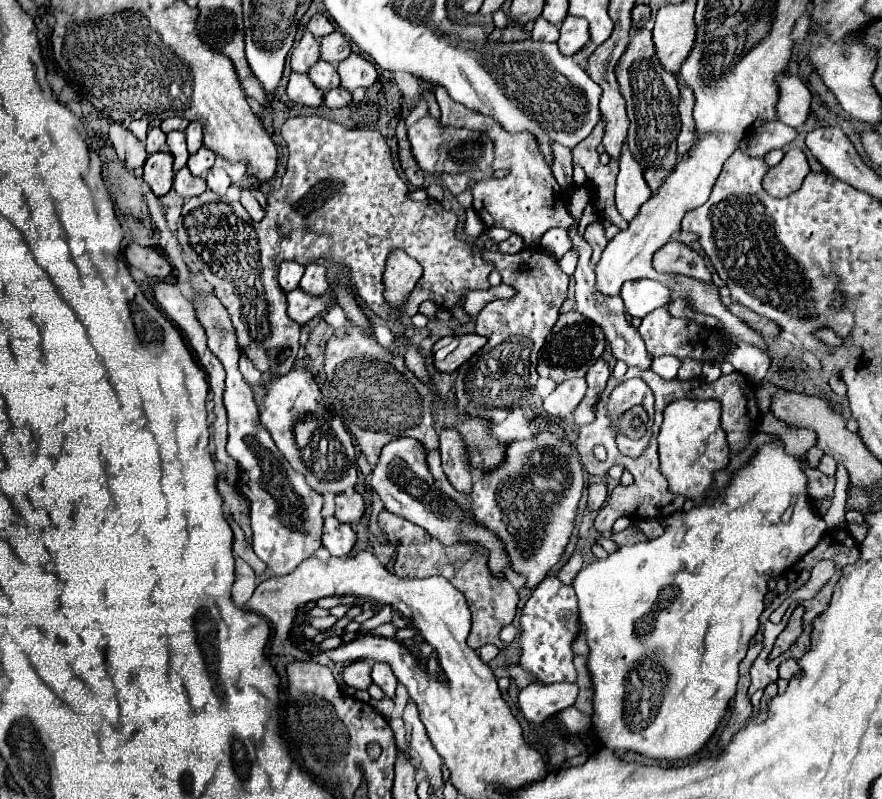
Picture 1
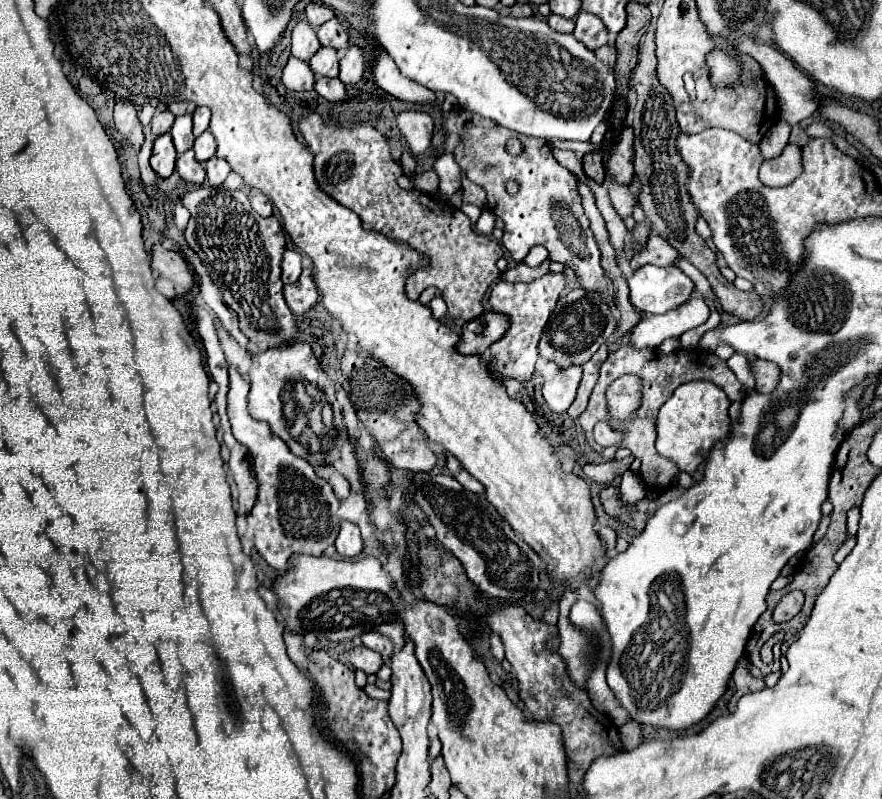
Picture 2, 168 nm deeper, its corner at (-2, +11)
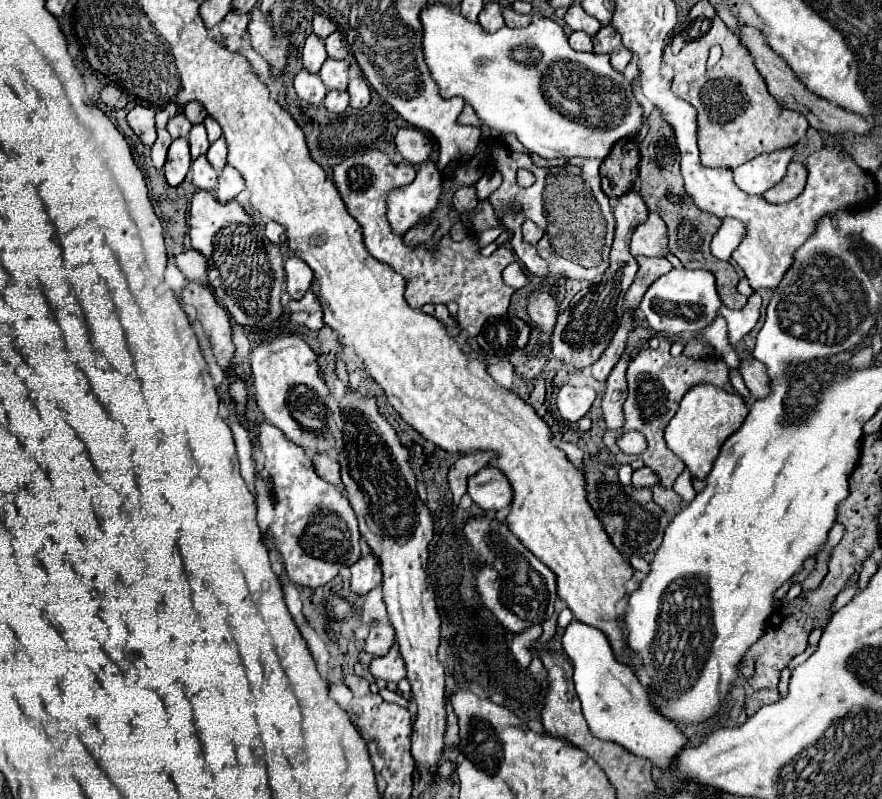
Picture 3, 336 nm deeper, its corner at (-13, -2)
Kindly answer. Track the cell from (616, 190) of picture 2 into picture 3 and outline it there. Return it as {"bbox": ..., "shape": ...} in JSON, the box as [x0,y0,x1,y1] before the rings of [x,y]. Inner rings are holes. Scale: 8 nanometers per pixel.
{"bbox":[630,214,670,256],"shape":[[[650,214],[648,220],[634,230],[630,252],[632,256],[664,256],[670,252],[666,224],[658,214]]]}

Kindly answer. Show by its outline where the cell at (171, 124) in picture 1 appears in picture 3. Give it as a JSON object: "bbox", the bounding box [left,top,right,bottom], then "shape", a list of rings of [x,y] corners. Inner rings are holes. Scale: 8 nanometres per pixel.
{"bbox":[184,102,208,124],"shape":[[[188,102],[188,104],[184,106],[184,114],[186,114],[186,118],[188,118],[192,124],[200,124],[200,122],[204,122],[204,118],[208,116],[206,108],[204,108],[200,102]]]}

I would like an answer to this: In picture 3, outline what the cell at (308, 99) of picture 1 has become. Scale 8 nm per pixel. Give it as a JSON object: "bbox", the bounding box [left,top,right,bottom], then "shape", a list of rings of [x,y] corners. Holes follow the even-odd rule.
{"bbox":[294,70,326,104],"shape":[[[300,70],[296,74],[296,80],[294,80],[294,88],[296,88],[296,94],[306,100],[308,104],[320,104],[326,96],[326,86],[324,82],[320,80],[318,74],[310,74],[308,70]]]}

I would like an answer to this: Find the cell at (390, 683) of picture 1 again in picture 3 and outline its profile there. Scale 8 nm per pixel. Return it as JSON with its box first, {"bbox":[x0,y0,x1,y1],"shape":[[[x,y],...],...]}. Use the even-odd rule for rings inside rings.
{"bbox":[364,622,394,656],"shape":[[[374,622],[364,640],[364,650],[374,656],[384,656],[394,644],[394,628],[388,622]]]}

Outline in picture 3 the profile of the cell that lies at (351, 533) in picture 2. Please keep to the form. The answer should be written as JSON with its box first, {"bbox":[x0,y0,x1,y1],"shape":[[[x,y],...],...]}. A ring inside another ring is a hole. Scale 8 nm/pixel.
{"bbox":[352,552,382,596],"shape":[[[370,552],[368,556],[362,556],[352,568],[352,592],[358,596],[368,594],[370,590],[374,590],[376,586],[382,584],[382,570],[378,564],[378,558]]]}

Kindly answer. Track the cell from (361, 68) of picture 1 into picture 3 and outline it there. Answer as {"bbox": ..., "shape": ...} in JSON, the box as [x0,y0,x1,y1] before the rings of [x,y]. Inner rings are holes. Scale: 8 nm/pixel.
{"bbox":[348,78,370,108],"shape":[[[364,78],[350,80],[348,94],[350,94],[350,108],[364,108],[370,102],[370,88]]]}

